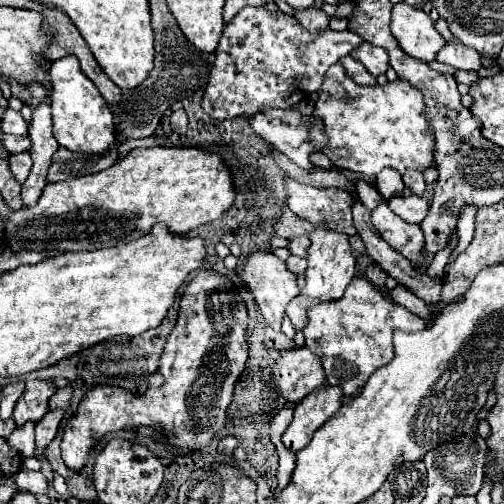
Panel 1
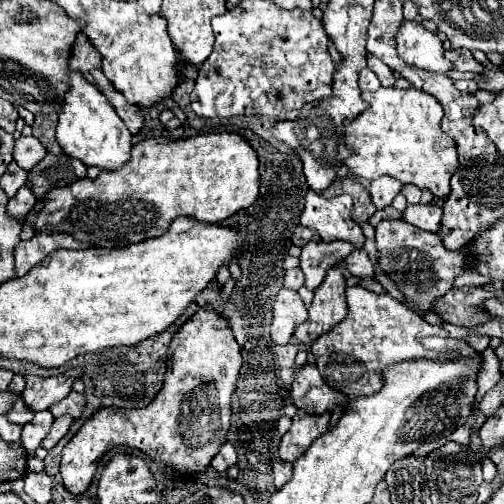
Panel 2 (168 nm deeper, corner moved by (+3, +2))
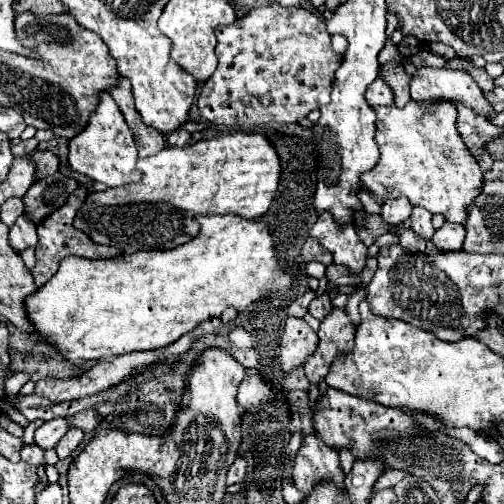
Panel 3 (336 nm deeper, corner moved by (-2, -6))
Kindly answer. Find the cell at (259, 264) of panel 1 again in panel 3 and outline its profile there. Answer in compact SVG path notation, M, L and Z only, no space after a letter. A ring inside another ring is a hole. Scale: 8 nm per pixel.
M286 318L286 328L280 340L280 354L278 364L282 372L292 372L294 368L302 366L310 354L314 354L318 346L316 332L298 318Z

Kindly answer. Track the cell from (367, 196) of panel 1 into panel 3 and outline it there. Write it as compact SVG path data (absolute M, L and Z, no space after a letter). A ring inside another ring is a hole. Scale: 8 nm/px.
M412 228L400 232L398 238L400 238L400 246L408 248L410 252L422 252L422 254L438 254L438 252L440 252L440 250L434 248L434 244L430 244L428 240L420 240L420 238L414 234Z

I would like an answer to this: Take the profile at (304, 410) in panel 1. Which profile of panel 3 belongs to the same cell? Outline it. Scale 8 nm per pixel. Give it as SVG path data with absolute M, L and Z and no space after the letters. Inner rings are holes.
M318 436L304 438L302 448L294 458L292 480L300 492L312 494L314 486L328 480L338 488L344 488L344 472L340 468L340 456L334 448L322 444Z

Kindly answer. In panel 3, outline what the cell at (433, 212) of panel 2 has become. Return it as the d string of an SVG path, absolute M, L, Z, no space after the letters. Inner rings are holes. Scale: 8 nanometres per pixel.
M446 222L440 230L434 232L432 242L440 250L462 250L464 236L466 236L466 230L464 230L462 224L450 224L450 222Z

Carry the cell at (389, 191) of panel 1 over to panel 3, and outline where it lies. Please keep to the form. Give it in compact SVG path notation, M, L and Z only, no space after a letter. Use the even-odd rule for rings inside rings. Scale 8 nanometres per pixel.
M404 196L382 202L382 218L384 218L390 226L402 224L406 218L410 218L410 214L412 214L412 204L410 204Z

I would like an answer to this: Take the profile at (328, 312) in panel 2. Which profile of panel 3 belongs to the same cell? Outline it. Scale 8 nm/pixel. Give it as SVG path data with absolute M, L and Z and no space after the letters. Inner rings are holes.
M334 308L332 314L322 320L318 330L318 348L314 356L310 356L310 360L306 360L304 364L308 382L318 386L318 382L326 378L334 358L352 352L354 332L354 324L350 324L350 318L340 308Z

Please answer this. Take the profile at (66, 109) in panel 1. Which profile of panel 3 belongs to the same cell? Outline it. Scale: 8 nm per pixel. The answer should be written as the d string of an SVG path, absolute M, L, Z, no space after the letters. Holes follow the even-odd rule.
M106 92L106 96L102 96L102 104L98 104L98 112L90 116L88 128L82 134L74 136L74 140L70 140L68 164L72 170L92 178L94 182L102 182L106 186L126 186L142 178L142 174L136 170L136 160L138 160L138 152L132 132L118 104Z

